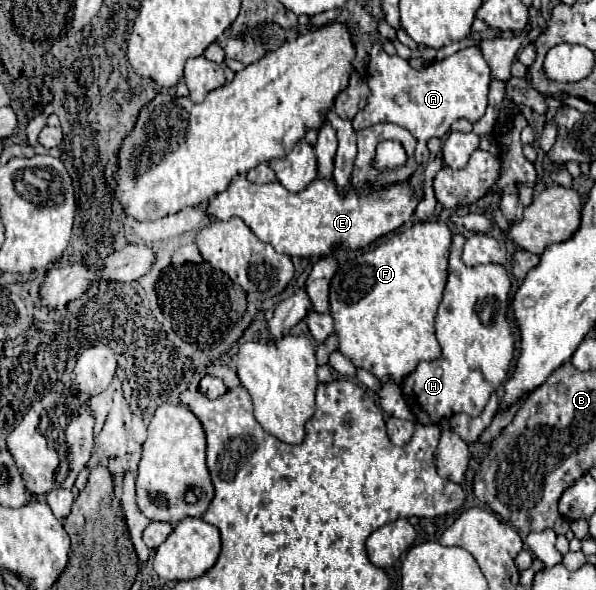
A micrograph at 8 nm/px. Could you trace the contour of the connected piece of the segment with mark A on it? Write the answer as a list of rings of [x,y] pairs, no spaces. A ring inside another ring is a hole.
[[[375,44],[371,52],[373,54],[369,54],[367,64],[367,84],[371,92],[365,108],[359,110],[357,116],[351,120],[355,132],[383,122],[399,124],[407,128],[417,140],[415,150],[417,164],[427,164],[429,138],[433,136],[443,138],[457,118],[479,122],[485,116],[491,70],[479,48],[459,50],[457,54],[441,62],[435,62],[423,70],[413,70],[407,60],[385,54],[381,44]]]

